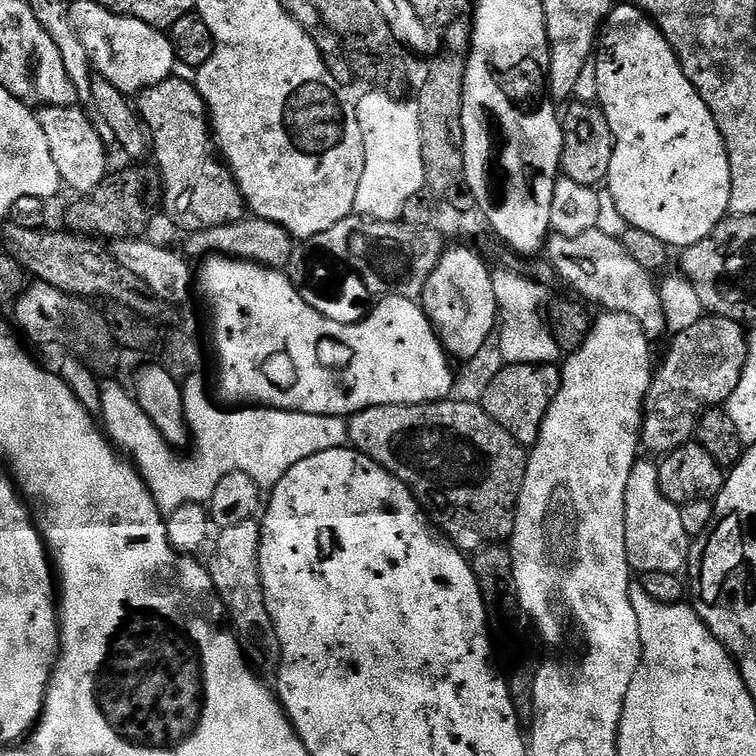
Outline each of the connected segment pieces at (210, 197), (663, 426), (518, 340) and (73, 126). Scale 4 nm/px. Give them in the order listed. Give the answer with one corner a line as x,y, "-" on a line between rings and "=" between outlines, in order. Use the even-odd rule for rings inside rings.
176,79
150,86
139,93
134,104
148,129
150,152
153,157
156,155
160,176
164,179
164,208
184,234
234,224
245,219
244,196
228,165
214,155
208,107
196,91
195,83
191,79
=
705,314
701,320
694,322
694,326
690,326
690,330
675,333
673,340
664,365
655,369
648,397
644,399
644,429
640,432
640,439
643,451
648,454
667,454
689,443
695,437
696,423
700,417
709,410
727,405
748,361
748,332
745,325
725,316
=
492,268
494,298
498,309
498,340
500,352
508,364
556,364
562,353
548,327
546,303
548,292
540,284
508,268
=
80,106
71,108
41,107
38,115
40,125
46,134
46,142
50,142
50,154
54,158
54,166
58,166
58,174
65,185
68,184
76,194
87,194
105,183
108,172
108,160
104,157
105,141
101,140
97,125
92,125
93,117
87,116

